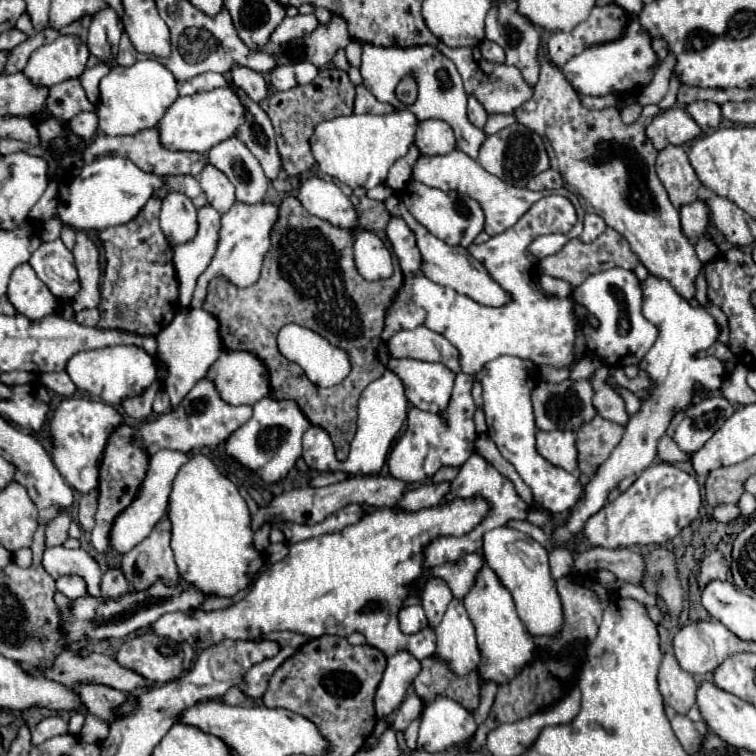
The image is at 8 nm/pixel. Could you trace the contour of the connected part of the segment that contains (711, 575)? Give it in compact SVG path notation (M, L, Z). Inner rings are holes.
M709 551L701 559L701 571L699 571L699 587L703 589L711 579L727 579L729 577L729 565L721 551Z

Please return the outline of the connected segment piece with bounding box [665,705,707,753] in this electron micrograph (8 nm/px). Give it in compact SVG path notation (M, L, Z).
M665 705L665 713L667 713L667 719L673 727L673 733L675 737L679 739L681 747L687 751L687 753L695 753L699 747L701 747L701 739L703 735L707 733L707 725L703 721L689 721L689 717L685 715L679 715L677 711L673 711L669 705Z

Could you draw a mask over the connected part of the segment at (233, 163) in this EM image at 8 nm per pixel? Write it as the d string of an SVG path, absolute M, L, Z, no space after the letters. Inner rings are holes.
M231 137L221 145L215 145L209 151L209 163L229 177L229 181L237 189L235 195L239 203L255 205L263 201L269 181L259 161L237 137Z

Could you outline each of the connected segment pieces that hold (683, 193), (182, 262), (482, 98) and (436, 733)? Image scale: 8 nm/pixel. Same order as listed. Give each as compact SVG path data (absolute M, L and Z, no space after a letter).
M667 145L663 151L659 151L655 169L657 169L657 177L661 179L661 183L669 193L671 203L677 209L697 199L697 189L701 181L697 179L693 167L689 165L689 159L683 147Z
M211 205L201 207L197 215L199 215L197 235L191 241L173 247L173 265L179 281L179 303L185 307L189 307L191 303L197 277L211 263L211 257L215 253L217 239L219 239L221 215Z
M437 43L435 45L445 57L449 57L457 71L461 73L463 77L463 83L465 83L465 91L467 95L473 95L489 115L495 115L495 113L515 113L515 109L519 109L523 103L527 103L531 97L533 97L533 85L529 85L523 75L521 75L521 69L517 69L515 65L507 65L507 63L493 63L493 61L487 61L479 47L459 47L459 49L451 49L443 43Z
M437 695L421 711L417 747L429 753L443 751L451 745L465 745L473 737L477 723L473 715L457 701Z

